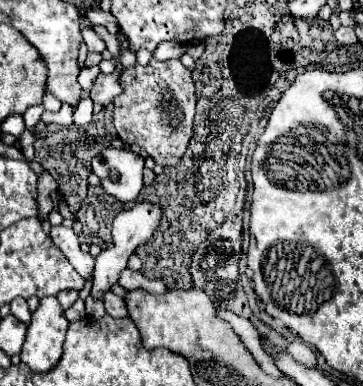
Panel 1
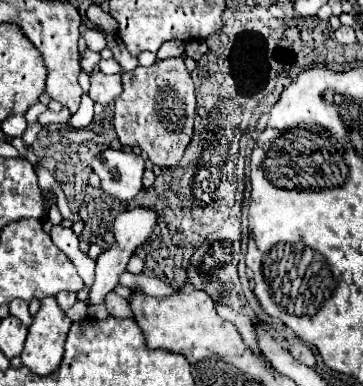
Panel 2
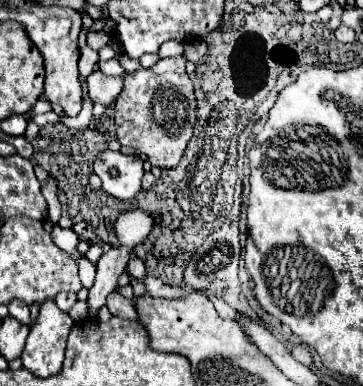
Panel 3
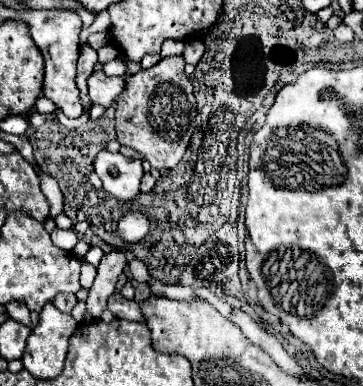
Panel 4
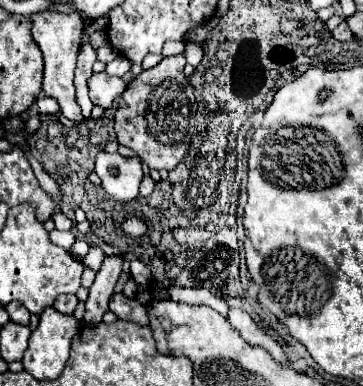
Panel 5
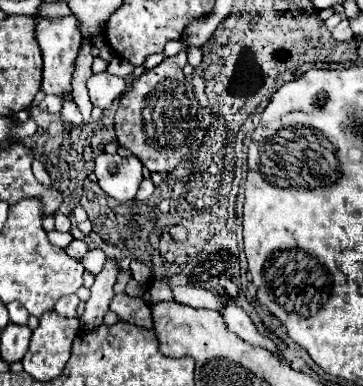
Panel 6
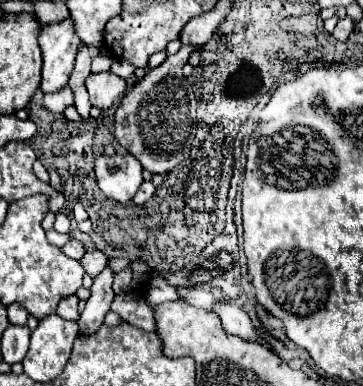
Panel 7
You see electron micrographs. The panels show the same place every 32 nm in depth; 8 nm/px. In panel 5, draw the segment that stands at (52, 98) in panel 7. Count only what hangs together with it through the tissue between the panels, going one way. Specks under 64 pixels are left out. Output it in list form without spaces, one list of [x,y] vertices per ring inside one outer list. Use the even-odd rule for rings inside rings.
[[[50,96],[38,100],[36,106],[38,106],[38,110],[44,112],[44,114],[58,114],[58,112],[60,112],[60,104],[56,104],[56,100],[52,100]]]

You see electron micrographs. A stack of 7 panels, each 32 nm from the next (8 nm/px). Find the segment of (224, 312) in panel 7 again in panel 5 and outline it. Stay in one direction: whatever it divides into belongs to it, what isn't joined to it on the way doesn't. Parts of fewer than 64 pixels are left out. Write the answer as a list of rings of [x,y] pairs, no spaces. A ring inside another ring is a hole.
[[[230,308],[226,318],[228,318],[228,322],[232,324],[232,328],[236,328],[236,332],[240,332],[240,336],[242,336],[248,344],[256,344],[256,346],[268,350],[268,352],[272,354],[272,358],[276,358],[280,364],[290,366],[290,362],[288,362],[286,354],[284,354],[282,346],[280,346],[272,336],[268,336],[266,332],[262,332],[262,330],[254,324],[254,320],[250,318],[250,314],[246,314],[246,312],[240,310],[240,308]]]

